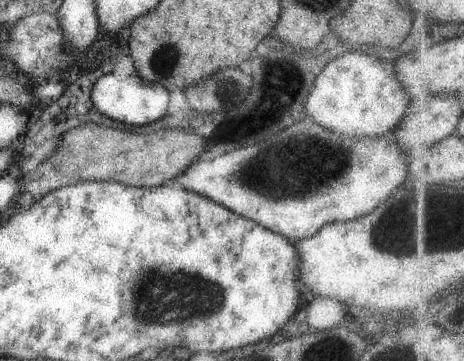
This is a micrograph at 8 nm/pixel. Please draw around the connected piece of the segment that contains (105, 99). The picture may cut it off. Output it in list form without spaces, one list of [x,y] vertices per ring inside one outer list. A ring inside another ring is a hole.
[[[111,73],[104,74],[93,84],[91,92],[91,106],[96,112],[129,126],[143,126],[165,116],[167,104],[169,92],[161,84],[151,84],[147,80],[141,80],[137,75],[115,78]]]

